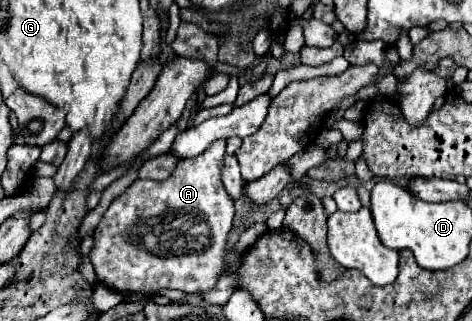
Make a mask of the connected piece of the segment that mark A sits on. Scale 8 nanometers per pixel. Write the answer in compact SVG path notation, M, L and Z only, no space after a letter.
M215 142L215 146L209 146L203 154L179 160L169 178L135 180L121 196L117 196L93 232L95 244L89 258L97 278L119 292L129 290L151 294L161 288L175 288L183 292L213 290L219 276L241 260L241 254L227 246L235 206L221 182L223 158L225 142Z

